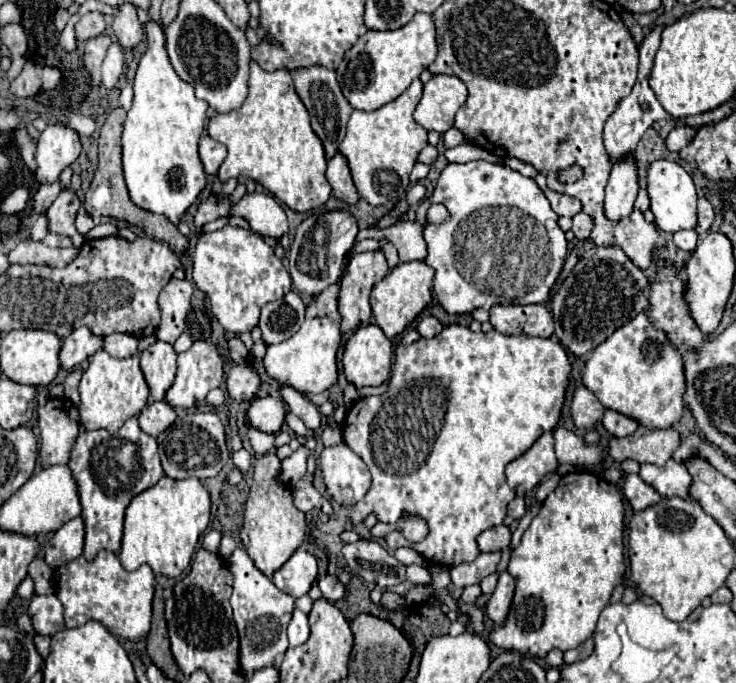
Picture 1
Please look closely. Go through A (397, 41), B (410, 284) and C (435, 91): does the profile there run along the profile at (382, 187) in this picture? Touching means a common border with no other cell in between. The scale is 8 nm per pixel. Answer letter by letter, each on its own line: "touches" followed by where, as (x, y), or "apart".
A: touches (386, 103)
B: apart
C: touches (415, 110)

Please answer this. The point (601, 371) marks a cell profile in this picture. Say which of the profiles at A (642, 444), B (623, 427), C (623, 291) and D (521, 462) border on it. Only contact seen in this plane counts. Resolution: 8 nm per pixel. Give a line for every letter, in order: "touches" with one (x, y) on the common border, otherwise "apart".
A: touches (653, 428)
B: touches (623, 414)
C: touches (613, 332)
D: apart

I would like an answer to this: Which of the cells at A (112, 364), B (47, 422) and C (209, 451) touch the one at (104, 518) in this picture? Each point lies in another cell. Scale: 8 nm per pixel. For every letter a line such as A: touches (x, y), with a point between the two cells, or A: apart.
A: touches (110, 431)
B: touches (71, 448)
C: touches (159, 456)

